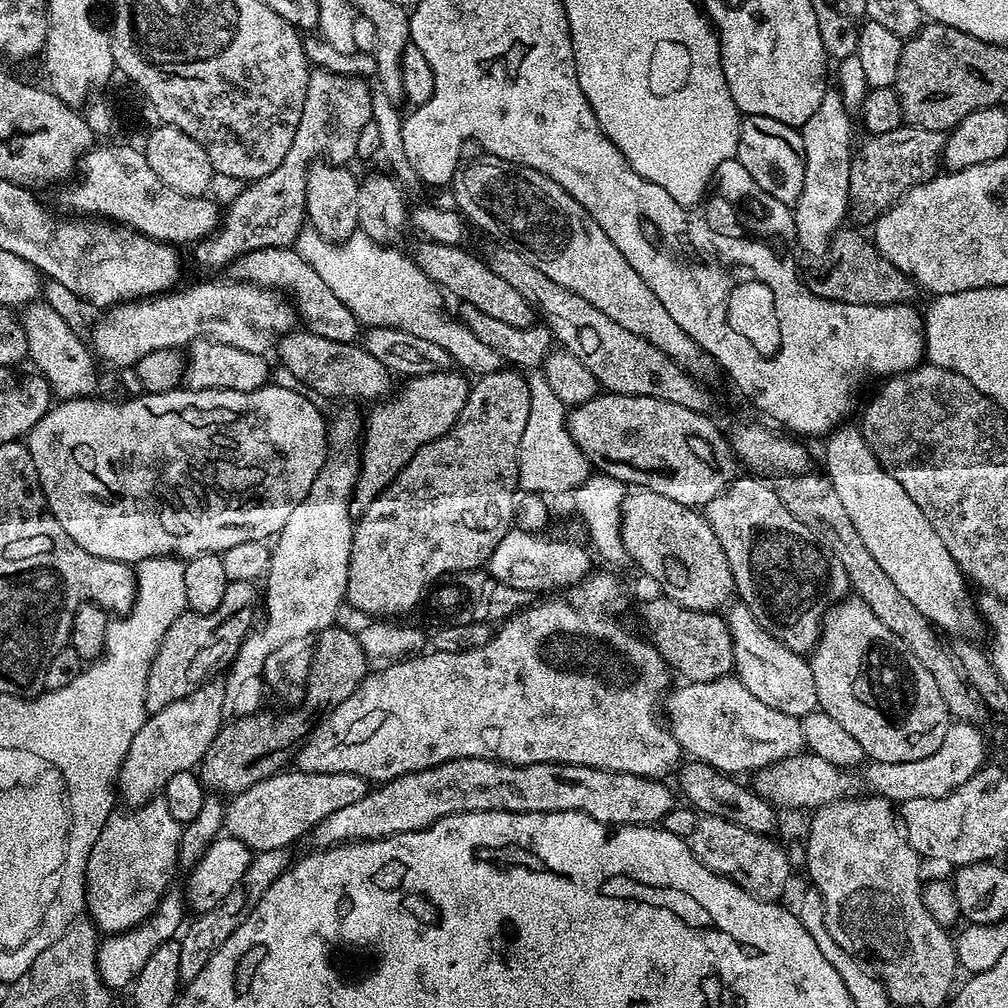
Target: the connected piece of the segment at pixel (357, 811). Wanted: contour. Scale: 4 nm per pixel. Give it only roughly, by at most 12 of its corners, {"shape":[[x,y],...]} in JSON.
{"shape":[[458,758],[369,787],[311,847],[463,812],[584,812],[656,826],[663,779]]}

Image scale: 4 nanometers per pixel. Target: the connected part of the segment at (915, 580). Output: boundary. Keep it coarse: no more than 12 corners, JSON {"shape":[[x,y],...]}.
{"shape":[[859,427],[826,479],[902,595],[941,633],[982,620],[930,518]]}

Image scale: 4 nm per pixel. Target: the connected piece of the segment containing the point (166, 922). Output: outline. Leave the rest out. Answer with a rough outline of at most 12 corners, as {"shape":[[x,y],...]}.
{"shape":[[169,890],[139,928],[105,935],[96,955],[110,990],[127,989],[150,954],[177,939],[186,901]]}

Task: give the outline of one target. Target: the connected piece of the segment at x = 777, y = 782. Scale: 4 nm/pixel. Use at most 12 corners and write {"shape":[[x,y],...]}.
{"shape":[[797,754],[750,787],[777,809],[815,810],[853,795],[855,771]]}

